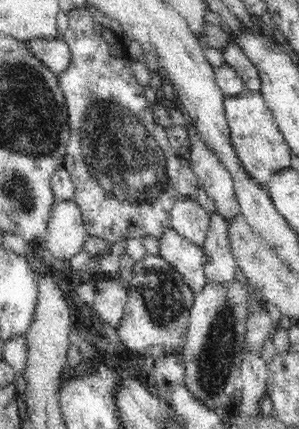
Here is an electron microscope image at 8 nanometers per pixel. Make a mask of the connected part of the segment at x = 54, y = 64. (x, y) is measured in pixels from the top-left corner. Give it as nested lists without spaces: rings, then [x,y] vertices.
[[[63,39],[32,40],[32,42],[27,43],[27,46],[58,77],[62,73],[66,73],[72,65],[72,51]]]

